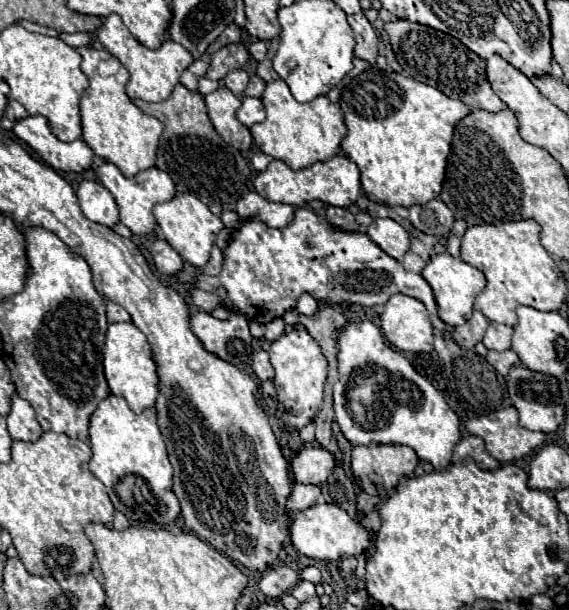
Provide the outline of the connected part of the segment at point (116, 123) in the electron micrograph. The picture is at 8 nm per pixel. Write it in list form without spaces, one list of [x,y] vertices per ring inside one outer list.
[[[82,47],[78,49],[82,55],[82,71],[90,81],[90,87],[82,93],[80,101],[80,113],[82,113],[82,129],[84,135],[82,139],[92,147],[96,157],[114,163],[126,177],[134,177],[140,171],[152,169],[156,165],[156,151],[158,151],[158,141],[164,131],[164,125],[152,117],[142,113],[126,95],[124,87],[128,83],[128,71],[126,67],[118,67],[114,75],[100,75],[98,65],[112,55],[108,51],[92,49],[92,47]]]

